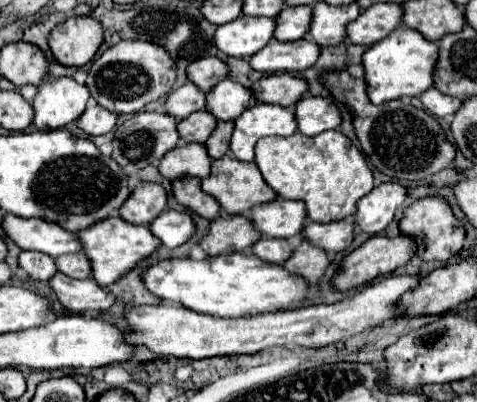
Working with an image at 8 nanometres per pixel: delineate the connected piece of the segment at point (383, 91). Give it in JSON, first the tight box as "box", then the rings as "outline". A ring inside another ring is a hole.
{"box":[362,26,438,104],"outline":[[[398,26],[384,40],[370,46],[362,56],[370,102],[382,104],[402,96],[420,96],[422,92],[434,86],[436,62],[438,62],[436,42],[426,40],[418,30],[410,30],[408,26]]]}

